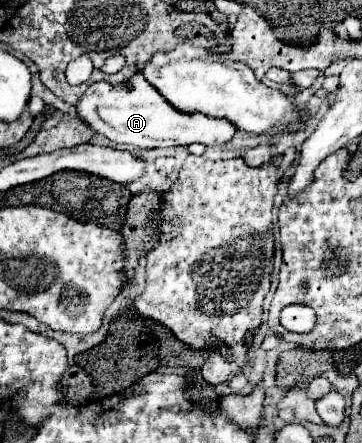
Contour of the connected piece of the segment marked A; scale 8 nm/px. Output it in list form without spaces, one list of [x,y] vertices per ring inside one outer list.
[[[142,73],[132,75],[120,85],[110,83],[92,83],[76,103],[78,117],[86,121],[96,133],[108,137],[114,143],[124,143],[140,149],[158,149],[158,147],[176,147],[176,145],[224,145],[232,139],[236,127],[226,119],[210,119],[206,115],[180,113],[166,99],[156,93],[156,89],[144,79]]]

